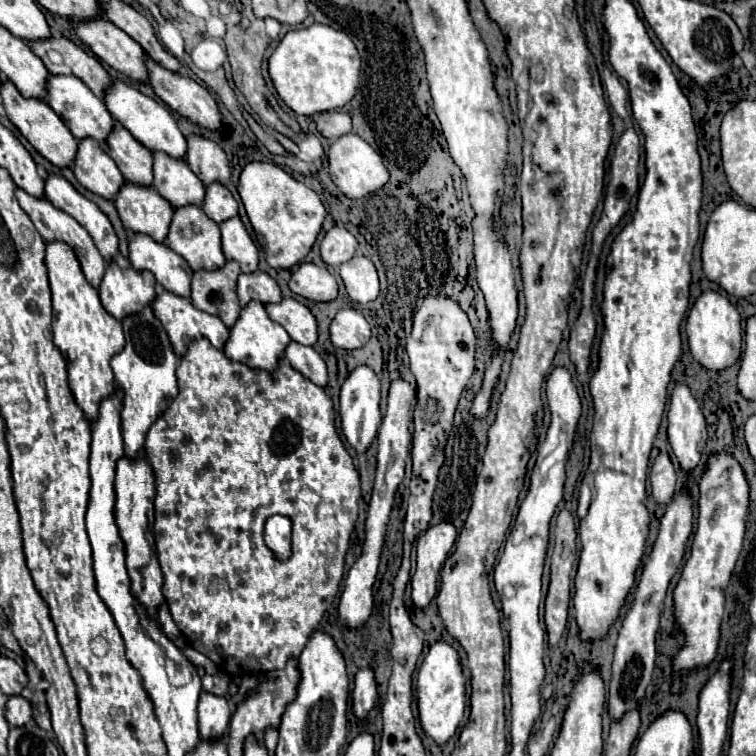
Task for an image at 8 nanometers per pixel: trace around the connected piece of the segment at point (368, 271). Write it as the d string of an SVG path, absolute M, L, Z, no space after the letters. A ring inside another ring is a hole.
M354 256L352 260L340 266L340 276L344 280L346 292L354 302L368 304L376 300L378 288L378 274L374 264L364 256Z

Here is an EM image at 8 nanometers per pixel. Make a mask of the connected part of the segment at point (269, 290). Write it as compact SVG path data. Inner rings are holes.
M266 272L240 274L238 276L236 294L238 294L240 306L246 306L250 300L258 300L262 304L280 302L282 300L282 294L280 294L278 284Z

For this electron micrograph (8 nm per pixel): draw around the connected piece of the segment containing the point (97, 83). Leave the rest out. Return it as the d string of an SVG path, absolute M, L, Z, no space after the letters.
M50 36L46 40L30 40L28 46L44 62L50 74L78 76L98 98L104 98L104 92L110 86L110 76L98 58L86 54L66 38Z

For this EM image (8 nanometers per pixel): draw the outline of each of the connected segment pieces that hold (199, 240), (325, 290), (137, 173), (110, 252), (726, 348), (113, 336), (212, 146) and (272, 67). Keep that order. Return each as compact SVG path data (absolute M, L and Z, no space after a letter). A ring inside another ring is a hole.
M190 204L186 208L176 208L174 210L174 216L172 216L172 222L170 222L170 232L166 236L166 244L176 252L180 254L192 270L216 270L220 266L224 266L226 258L222 254L222 248L220 248L220 228L218 224L214 224L214 220L210 220L206 216L206 212L202 212L202 208Z
M310 262L298 264L288 284L294 294L314 302L330 302L338 296L336 278L326 268L320 268Z
M114 122L114 132L106 138L108 154L114 158L122 176L134 184L152 184L152 152L140 144L122 124Z
M54 172L48 174L44 182L44 198L76 218L88 230L104 260L112 260L118 254L118 238L106 214L94 202L84 198L64 176Z
M706 290L698 296L698 300L694 302L686 318L686 334L688 334L688 344L690 344L690 352L694 360L710 370L728 368L740 356L740 350L742 350L740 314L732 306L732 302L720 292Z
M54 240L46 244L44 264L48 268L48 282L52 290L52 330L54 344L66 358L70 390L84 410L88 420L94 420L98 414L98 404L102 398L110 396L114 390L114 374L110 368L110 358L124 348L124 334L120 322L110 316L98 298L98 290L84 278L78 256L68 244Z
M190 134L186 136L188 150L186 150L186 162L192 168L192 172L208 186L210 182L226 182L230 178L230 166L226 152L210 138Z
M314 22L308 28L290 30L272 52L268 60L268 72L280 98L296 114L316 114L336 110L348 104L358 92L360 56L348 34L330 26Z

